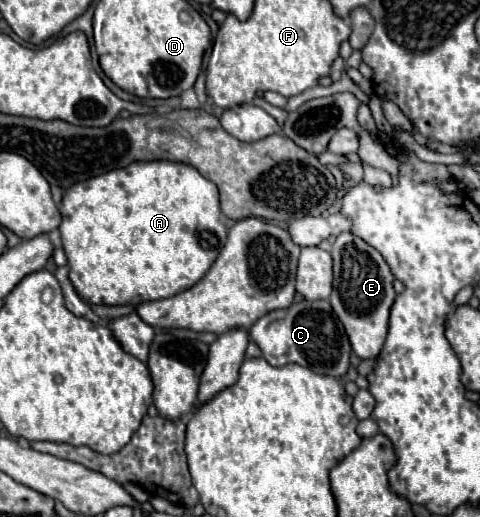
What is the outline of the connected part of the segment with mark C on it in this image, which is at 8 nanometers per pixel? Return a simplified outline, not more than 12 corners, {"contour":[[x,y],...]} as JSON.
{"contour":[[327,300],[273,310],[249,328],[271,366],[335,378],[351,344]]}

